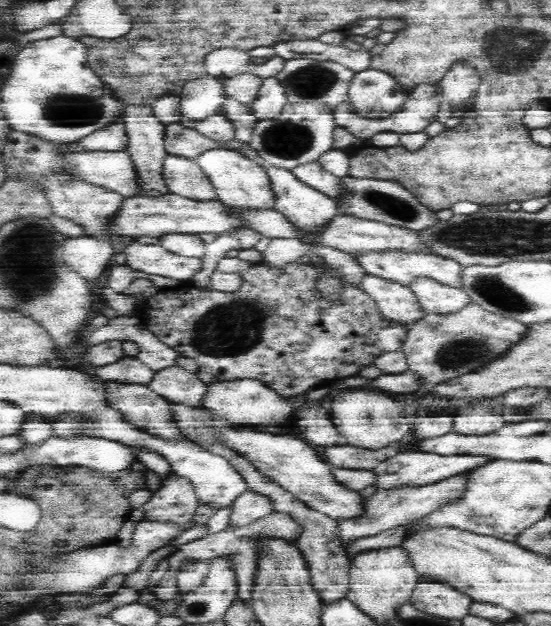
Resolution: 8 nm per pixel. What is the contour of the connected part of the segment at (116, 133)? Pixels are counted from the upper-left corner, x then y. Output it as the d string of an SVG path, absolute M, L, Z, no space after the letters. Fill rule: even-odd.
M119 99L117 103L120 103L120 110L118 110L118 116L106 124L104 128L95 130L92 134L80 139L78 143L88 151L94 150L106 150L106 151L124 151L127 147L126 142L128 137L126 136L125 124L122 120L122 110L126 103L123 103Z

